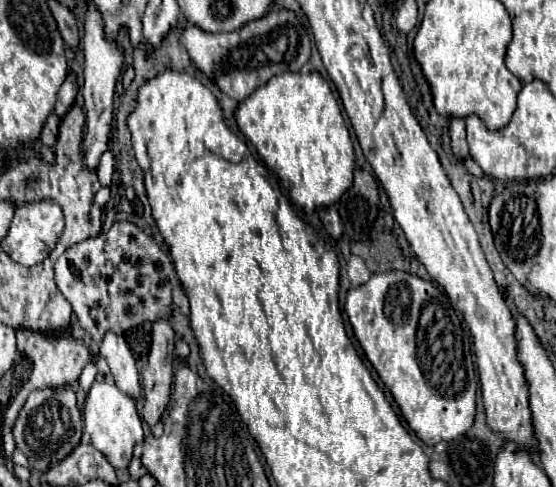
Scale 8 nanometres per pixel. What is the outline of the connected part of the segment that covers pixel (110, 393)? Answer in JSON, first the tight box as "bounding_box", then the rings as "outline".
{"bounding_box":[83,379,143,469],"outline":[[[99,379],[91,385],[87,393],[85,407],[83,407],[83,421],[93,447],[101,451],[115,469],[125,469],[133,457],[133,447],[143,441],[143,427],[137,415],[135,399],[119,391],[115,383]]]}

